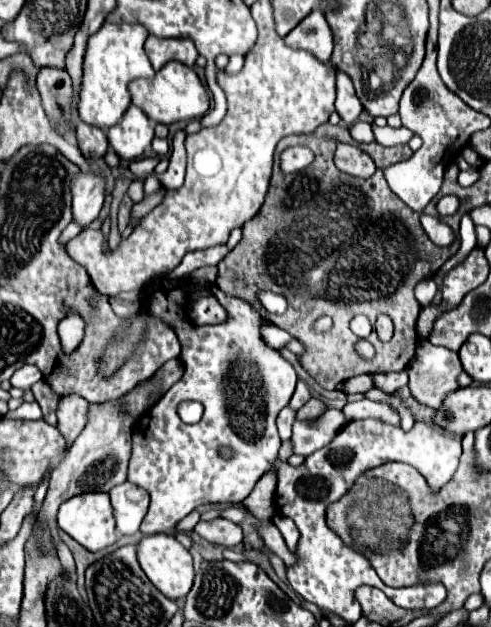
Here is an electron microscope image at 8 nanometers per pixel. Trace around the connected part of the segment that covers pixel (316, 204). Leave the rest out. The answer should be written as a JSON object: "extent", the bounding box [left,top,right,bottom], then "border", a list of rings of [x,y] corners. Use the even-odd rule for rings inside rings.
{"extent":[217,123,459,389],"border":[[[323,123],[319,125],[313,133],[309,135],[289,135],[279,141],[277,151],[275,151],[275,169],[273,169],[273,179],[265,197],[263,207],[259,213],[249,219],[243,225],[243,239],[241,243],[217,265],[219,275],[217,275],[217,287],[229,295],[241,297],[249,303],[253,303],[253,289],[271,289],[279,295],[283,295],[289,301],[289,309],[285,315],[267,315],[265,321],[281,327],[283,331],[291,333],[301,345],[303,353],[299,355],[299,363],[303,369],[323,387],[323,389],[335,389],[337,383],[343,383],[355,375],[361,373],[389,373],[389,371],[403,371],[411,357],[415,355],[415,347],[419,341],[419,335],[415,331],[415,321],[421,311],[421,305],[417,303],[413,289],[415,285],[425,279],[433,277],[439,267],[451,259],[457,249],[459,249],[459,239],[455,239],[453,245],[449,247],[437,247],[425,233],[421,233],[421,223],[419,217],[421,213],[409,209],[387,185],[381,169],[393,165],[393,161],[403,161],[413,155],[407,145],[393,145],[393,147],[383,147],[379,143],[363,143],[359,145],[357,141],[351,139],[349,129],[343,125],[331,125]],[[335,139],[341,143],[353,143],[361,151],[369,153],[369,157],[377,165],[377,173],[369,179],[357,179],[353,175],[347,175],[339,171],[333,163],[333,153],[335,153]],[[287,147],[309,147],[315,155],[313,163],[301,169],[299,173],[291,175],[281,175],[279,171],[279,155]],[[363,313],[375,323],[375,317],[379,313],[387,313],[393,319],[395,333],[391,341],[383,343],[375,339],[375,357],[365,361],[361,359],[353,345],[357,343],[357,337],[349,331],[349,321],[357,315]],[[323,315],[333,317],[333,327],[331,331],[317,333],[313,329],[315,321]]]}

